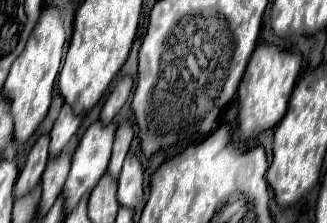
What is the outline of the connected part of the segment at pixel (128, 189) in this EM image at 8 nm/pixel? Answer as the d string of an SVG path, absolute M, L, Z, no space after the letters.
M128 155L122 175L118 179L118 203L124 207L138 207L144 197L144 171L136 155Z

